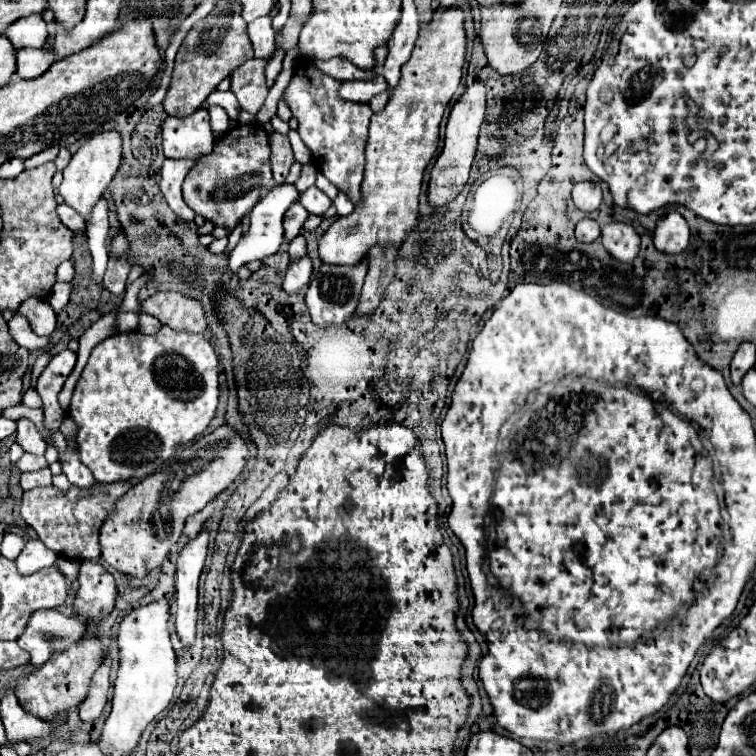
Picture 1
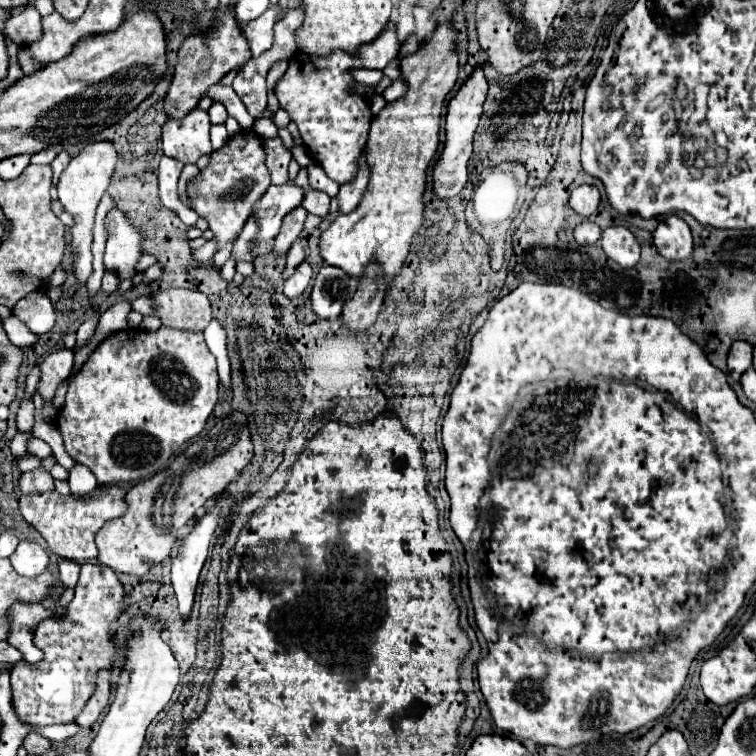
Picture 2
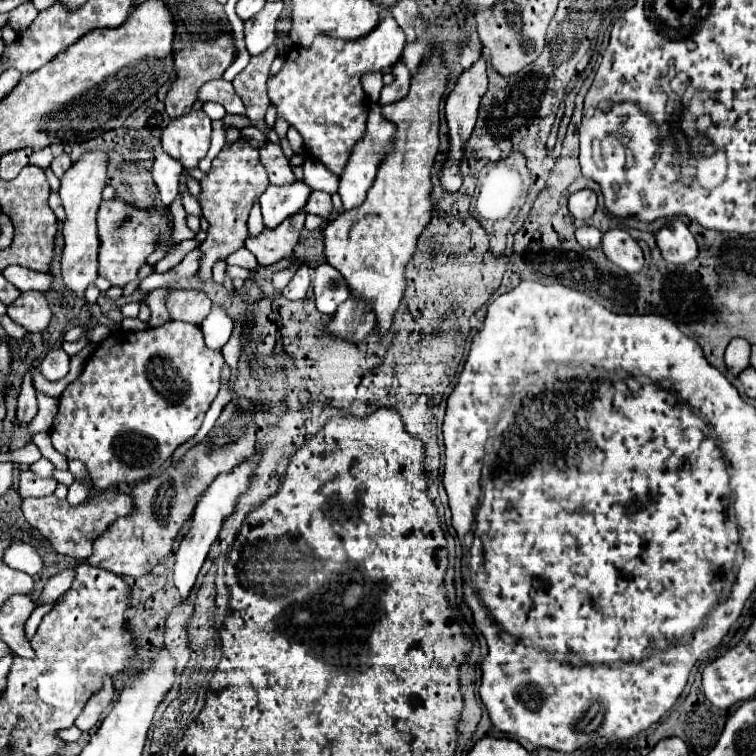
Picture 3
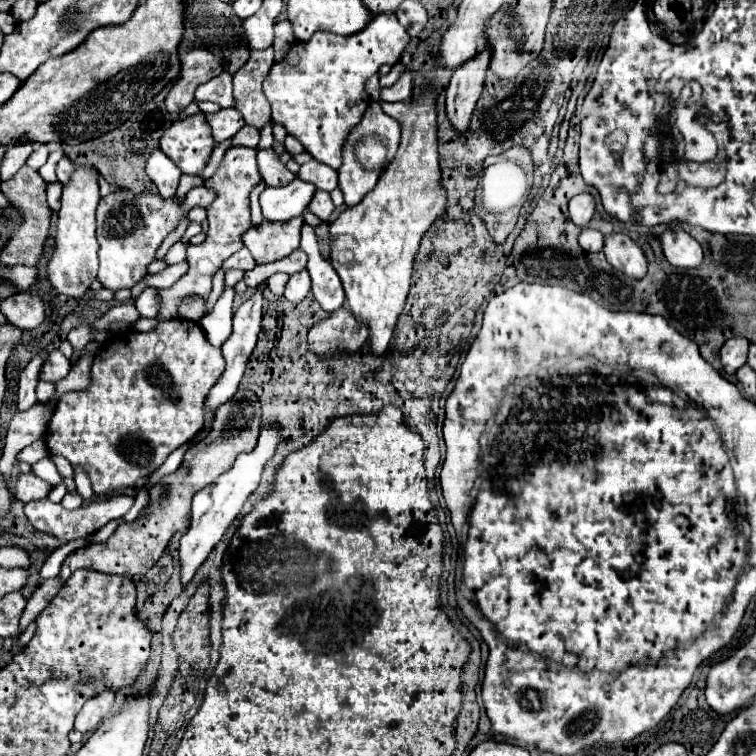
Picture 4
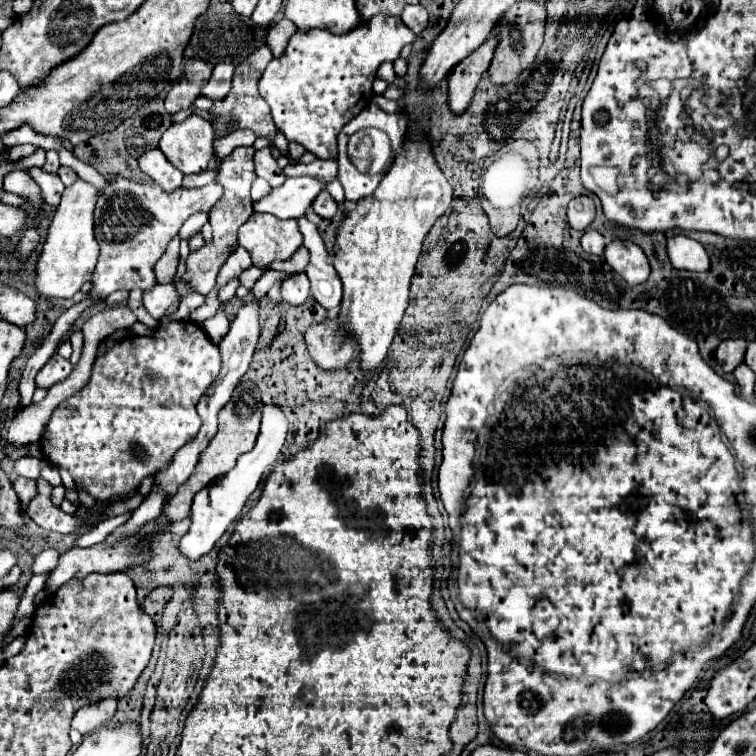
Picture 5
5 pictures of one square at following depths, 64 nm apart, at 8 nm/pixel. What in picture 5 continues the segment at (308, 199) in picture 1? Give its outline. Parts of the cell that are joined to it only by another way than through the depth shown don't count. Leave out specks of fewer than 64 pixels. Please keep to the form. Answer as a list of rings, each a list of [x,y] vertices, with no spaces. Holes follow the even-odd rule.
[[[324,190],[324,192],[320,192],[320,194],[316,196],[316,200],[312,202],[312,210],[314,210],[318,216],[322,216],[322,218],[334,218],[334,214],[336,214],[336,210],[338,210],[338,204],[336,204],[336,200]]]

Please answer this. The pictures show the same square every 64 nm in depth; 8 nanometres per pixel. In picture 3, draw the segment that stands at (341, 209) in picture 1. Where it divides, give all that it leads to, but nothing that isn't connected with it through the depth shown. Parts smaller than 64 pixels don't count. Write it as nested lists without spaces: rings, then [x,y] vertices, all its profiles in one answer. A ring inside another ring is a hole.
[[[372,104],[370,108],[370,114],[368,114],[368,124],[366,124],[366,134],[362,140],[358,140],[358,144],[354,146],[352,150],[352,156],[340,176],[340,188],[338,188],[338,194],[344,202],[344,210],[350,210],[350,208],[356,208],[360,202],[364,202],[366,198],[366,192],[368,188],[374,184],[374,178],[376,178],[376,172],[378,172],[378,166],[380,166],[380,160],[382,160],[382,154],[386,156],[390,150],[392,150],[392,140],[396,136],[396,126],[388,120],[384,120],[382,112],[380,112],[380,104]]]

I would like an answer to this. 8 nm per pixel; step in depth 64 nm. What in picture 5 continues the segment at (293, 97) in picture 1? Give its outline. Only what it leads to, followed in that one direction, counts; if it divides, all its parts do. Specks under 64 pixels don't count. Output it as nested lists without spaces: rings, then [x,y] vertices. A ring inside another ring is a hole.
[[[372,16],[370,20],[356,26],[352,32],[346,34],[332,34],[328,30],[296,30],[282,52],[282,56],[274,58],[260,82],[258,90],[260,96],[272,110],[272,118],[276,128],[290,140],[302,144],[308,152],[316,154],[318,158],[336,158],[336,136],[346,122],[350,122],[356,114],[360,114],[374,98],[372,82],[376,78],[378,66],[382,62],[394,62],[400,56],[400,50],[406,44],[412,44],[418,36],[402,22],[400,16]]]

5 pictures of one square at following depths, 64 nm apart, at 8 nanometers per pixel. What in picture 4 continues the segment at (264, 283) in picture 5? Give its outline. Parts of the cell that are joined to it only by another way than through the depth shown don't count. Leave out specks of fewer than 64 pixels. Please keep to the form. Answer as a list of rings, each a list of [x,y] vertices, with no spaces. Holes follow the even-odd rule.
[[[262,284],[256,286],[256,292],[252,294],[252,298],[248,298],[236,312],[234,312],[234,330],[230,334],[230,338],[222,344],[222,354],[224,354],[224,360],[226,360],[226,372],[220,376],[220,380],[216,382],[216,388],[212,388],[212,392],[208,392],[206,400],[204,400],[204,428],[200,430],[200,434],[194,438],[194,446],[200,444],[204,440],[204,436],[208,436],[208,432],[212,430],[212,420],[216,416],[216,410],[226,402],[230,400],[236,390],[238,390],[238,384],[244,376],[244,370],[248,366],[248,360],[250,360],[250,354],[256,346],[256,340],[258,340],[258,334],[260,334],[260,320],[262,320]]]

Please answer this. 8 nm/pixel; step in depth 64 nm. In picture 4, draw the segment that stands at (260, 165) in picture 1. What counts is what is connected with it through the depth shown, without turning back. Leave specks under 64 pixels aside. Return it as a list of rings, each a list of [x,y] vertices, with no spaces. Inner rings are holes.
[[[232,146],[226,150],[224,160],[220,162],[218,170],[214,172],[212,178],[204,182],[204,186],[216,190],[216,200],[206,208],[208,212],[208,222],[210,230],[206,234],[206,240],[200,246],[188,246],[188,272],[174,284],[174,286],[159,290],[161,303],[158,320],[174,320],[178,317],[178,307],[184,296],[188,294],[198,294],[198,296],[208,296],[212,290],[212,278],[222,266],[226,258],[230,258],[236,250],[242,248],[240,236],[250,228],[250,190],[254,184],[260,182],[258,166],[256,166],[256,150],[246,148],[246,146]]]

